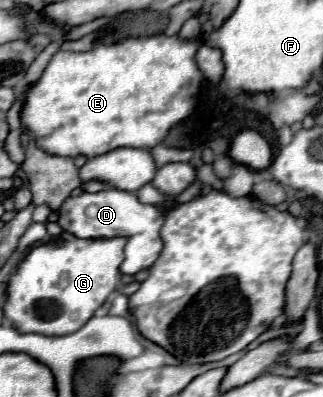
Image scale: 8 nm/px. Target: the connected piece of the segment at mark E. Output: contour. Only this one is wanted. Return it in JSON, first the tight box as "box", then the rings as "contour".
{"box":[22,34,204,158],"contour":[[[162,34],[162,36],[128,38],[128,40],[122,40],[122,42],[118,42],[118,44],[110,44],[110,46],[98,44],[98,46],[96,46],[94,50],[90,50],[90,52],[66,52],[66,50],[58,50],[58,52],[50,58],[50,62],[48,62],[44,74],[40,76],[40,80],[38,80],[38,82],[28,90],[28,94],[26,94],[26,104],[24,104],[24,108],[22,108],[22,126],[24,126],[32,136],[38,138],[38,146],[40,146],[40,148],[44,148],[46,152],[56,154],[56,156],[70,156],[70,158],[74,158],[74,156],[84,154],[86,158],[94,158],[94,156],[112,152],[112,150],[116,150],[116,148],[120,148],[120,146],[150,150],[150,148],[158,146],[158,144],[166,138],[168,130],[170,130],[174,124],[186,120],[186,118],[194,112],[196,100],[200,100],[202,88],[204,88],[204,84],[202,84],[202,82],[204,82],[204,76],[202,76],[202,72],[200,72],[198,66],[196,66],[196,52],[198,52],[200,44],[202,44],[200,40],[182,40],[180,36],[164,36],[164,34]]]}

